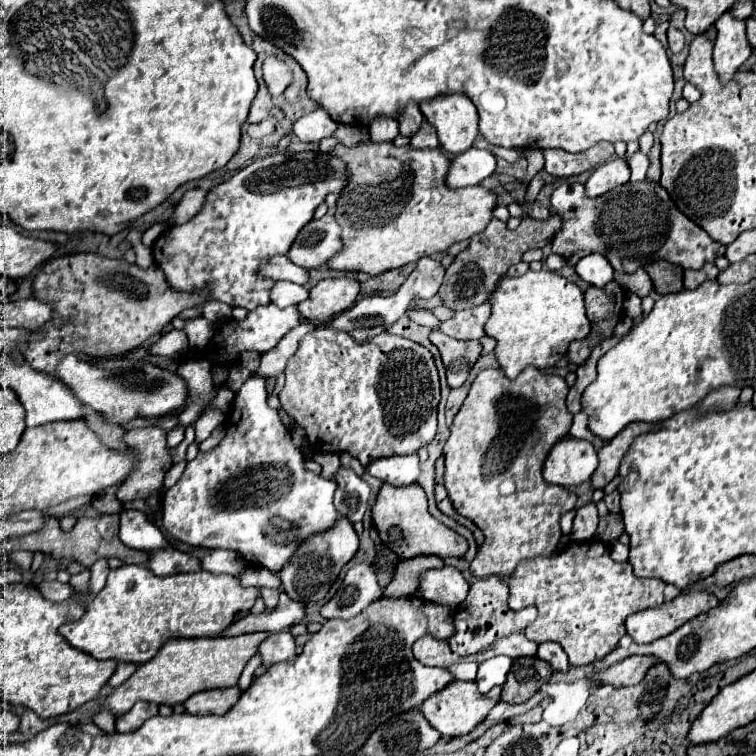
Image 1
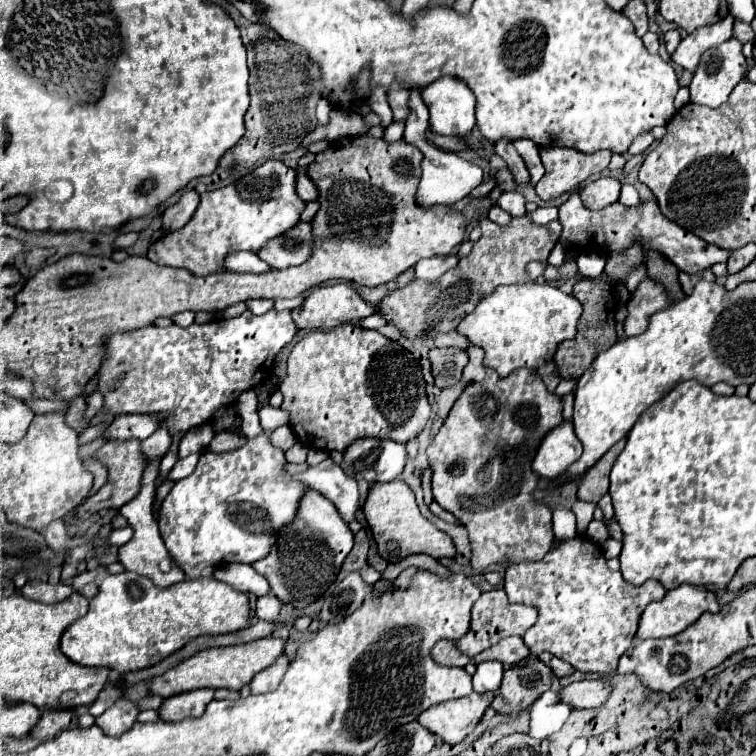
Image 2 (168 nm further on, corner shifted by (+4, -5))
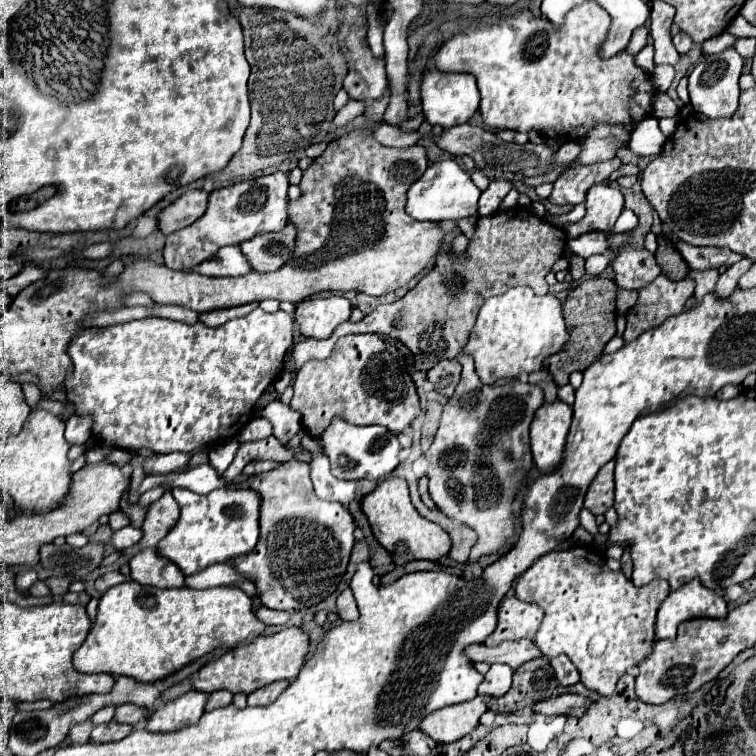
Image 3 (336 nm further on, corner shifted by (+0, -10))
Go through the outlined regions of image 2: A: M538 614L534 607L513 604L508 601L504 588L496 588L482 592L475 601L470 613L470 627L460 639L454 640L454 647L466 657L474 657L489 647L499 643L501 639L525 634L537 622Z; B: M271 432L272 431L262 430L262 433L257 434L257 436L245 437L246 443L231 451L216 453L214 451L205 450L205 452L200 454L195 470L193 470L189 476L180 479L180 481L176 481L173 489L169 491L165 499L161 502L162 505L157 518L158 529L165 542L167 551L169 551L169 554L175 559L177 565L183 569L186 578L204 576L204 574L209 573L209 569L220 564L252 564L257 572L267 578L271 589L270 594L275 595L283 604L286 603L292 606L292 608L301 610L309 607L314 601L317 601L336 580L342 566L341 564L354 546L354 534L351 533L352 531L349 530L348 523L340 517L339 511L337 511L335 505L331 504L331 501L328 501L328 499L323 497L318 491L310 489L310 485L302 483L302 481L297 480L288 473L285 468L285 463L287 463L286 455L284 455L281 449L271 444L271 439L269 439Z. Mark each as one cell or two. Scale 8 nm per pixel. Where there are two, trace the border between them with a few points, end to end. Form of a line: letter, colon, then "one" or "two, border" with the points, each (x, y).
A: one
B: two, border (309, 487), (299, 501), (294, 518), (277, 534), (270, 551), (266, 556), (252, 564)

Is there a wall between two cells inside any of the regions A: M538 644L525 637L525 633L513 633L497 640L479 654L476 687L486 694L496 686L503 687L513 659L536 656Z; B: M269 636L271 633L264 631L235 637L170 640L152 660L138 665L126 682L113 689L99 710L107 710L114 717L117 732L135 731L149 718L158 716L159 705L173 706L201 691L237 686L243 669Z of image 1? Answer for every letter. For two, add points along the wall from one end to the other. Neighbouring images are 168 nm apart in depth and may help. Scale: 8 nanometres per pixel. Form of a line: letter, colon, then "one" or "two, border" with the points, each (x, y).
A: two, border (512, 659), (504, 654), (497, 654), (479, 660)
B: two, border (158, 705), (151, 701), (138, 700), (127, 711), (114, 717)

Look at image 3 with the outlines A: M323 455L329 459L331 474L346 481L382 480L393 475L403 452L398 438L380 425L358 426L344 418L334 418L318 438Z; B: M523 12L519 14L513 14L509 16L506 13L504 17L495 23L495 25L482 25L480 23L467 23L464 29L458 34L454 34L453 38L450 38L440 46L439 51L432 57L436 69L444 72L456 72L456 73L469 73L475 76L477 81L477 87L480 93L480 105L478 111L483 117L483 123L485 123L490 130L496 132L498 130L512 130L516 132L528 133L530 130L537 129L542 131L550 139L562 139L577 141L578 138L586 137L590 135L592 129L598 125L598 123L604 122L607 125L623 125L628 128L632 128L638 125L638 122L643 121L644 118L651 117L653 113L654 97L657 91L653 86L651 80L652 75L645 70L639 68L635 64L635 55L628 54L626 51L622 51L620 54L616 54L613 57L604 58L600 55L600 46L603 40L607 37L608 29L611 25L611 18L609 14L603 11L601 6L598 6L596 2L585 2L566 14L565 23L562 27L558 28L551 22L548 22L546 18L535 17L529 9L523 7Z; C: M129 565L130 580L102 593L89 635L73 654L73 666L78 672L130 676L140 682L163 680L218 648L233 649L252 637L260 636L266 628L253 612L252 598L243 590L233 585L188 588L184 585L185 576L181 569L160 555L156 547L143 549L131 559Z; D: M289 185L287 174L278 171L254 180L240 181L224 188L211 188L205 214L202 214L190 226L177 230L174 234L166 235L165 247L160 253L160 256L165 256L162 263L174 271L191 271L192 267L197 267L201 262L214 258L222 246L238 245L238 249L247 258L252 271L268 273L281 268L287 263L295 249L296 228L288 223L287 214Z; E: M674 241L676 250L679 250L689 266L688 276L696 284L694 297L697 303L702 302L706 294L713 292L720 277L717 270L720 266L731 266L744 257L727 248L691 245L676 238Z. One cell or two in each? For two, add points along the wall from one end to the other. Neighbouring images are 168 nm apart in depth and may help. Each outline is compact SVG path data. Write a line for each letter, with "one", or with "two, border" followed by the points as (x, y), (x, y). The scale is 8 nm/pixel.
A: one
B: one
C: two, border (130, 579), (145, 585), (155, 585), (162, 588), (181, 587), (184, 585)
D: two, border (288, 223), (277, 231), (261, 233), (258, 236), (242, 241), (238, 245)
E: two, border (717, 268), (703, 269), (690, 270)

